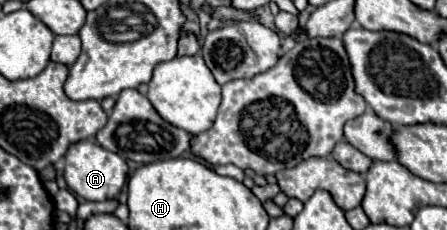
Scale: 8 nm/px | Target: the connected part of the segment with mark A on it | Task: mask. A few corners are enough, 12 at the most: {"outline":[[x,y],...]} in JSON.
{"outline":[[84,140],[64,178],[84,200],[116,198],[128,178],[118,154]]}

